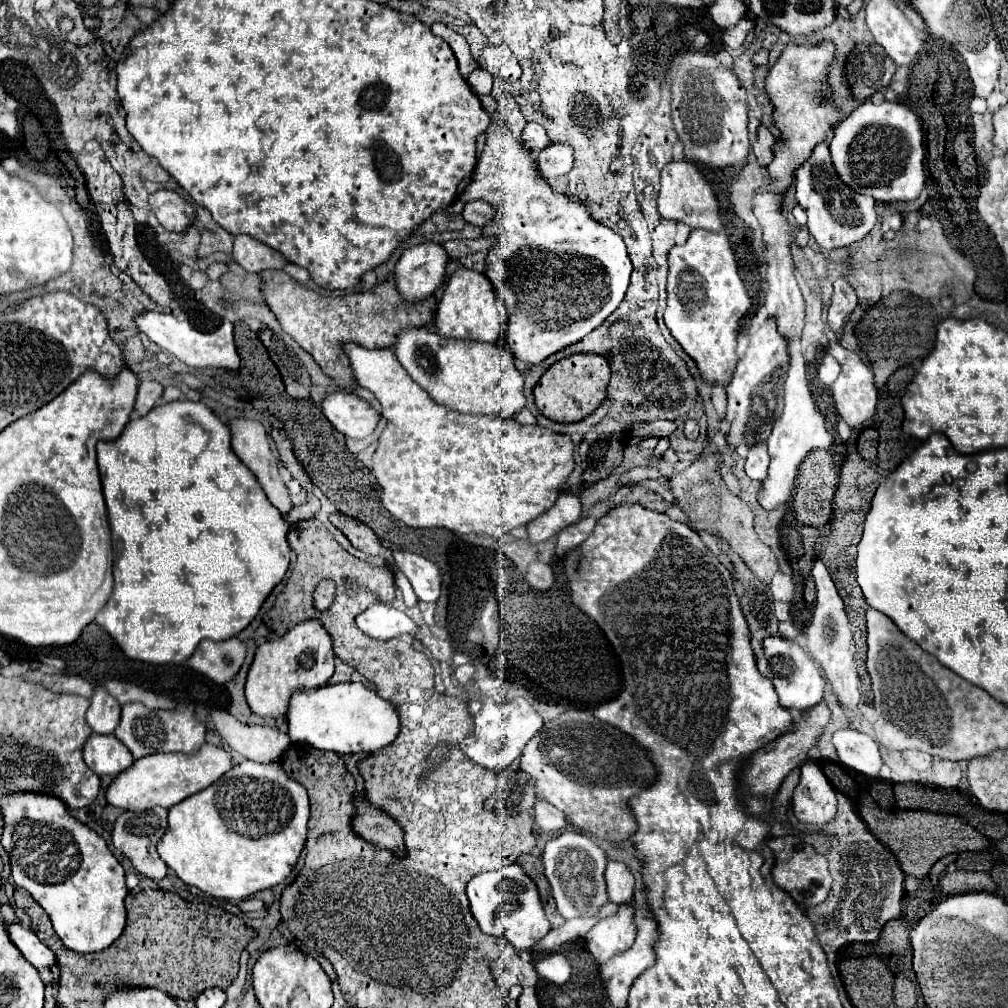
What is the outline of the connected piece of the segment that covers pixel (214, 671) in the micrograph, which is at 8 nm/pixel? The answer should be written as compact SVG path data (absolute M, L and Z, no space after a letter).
M228 638L222 642L202 640L196 652L188 658L188 666L218 684L226 684L240 670L244 656L246 644L238 638Z

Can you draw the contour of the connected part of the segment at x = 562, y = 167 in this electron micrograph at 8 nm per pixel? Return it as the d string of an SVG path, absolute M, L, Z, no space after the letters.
M550 144L538 154L538 168L546 180L568 174L572 162L572 148L568 144Z

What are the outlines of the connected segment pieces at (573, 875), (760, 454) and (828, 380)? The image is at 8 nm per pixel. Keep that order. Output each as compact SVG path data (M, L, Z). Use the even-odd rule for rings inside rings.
M568 830L558 838L552 838L544 848L542 860L544 860L544 874L552 886L558 912L566 920L576 916L592 916L602 904L608 902L604 882L606 854L594 840L590 840L588 834Z
M758 442L748 450L748 458L746 458L746 474L748 478L760 482L764 480L764 476L768 474L768 452L766 452L766 444Z
M826 354L826 356L822 358L822 362L820 362L820 368L818 368L818 378L820 378L820 382L826 384L826 386L830 386L830 384L838 378L838 374L840 374L840 364L838 364L838 360L834 360L830 354Z

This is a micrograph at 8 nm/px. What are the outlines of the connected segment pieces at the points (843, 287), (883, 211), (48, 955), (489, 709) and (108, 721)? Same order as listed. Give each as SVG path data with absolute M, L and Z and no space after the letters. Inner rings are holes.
M844 278L834 280L834 294L832 294L830 310L828 310L828 324L832 332L838 332L844 326L846 318L854 312L856 304L858 304L858 298L854 288Z
M878 202L876 204L876 210L878 210L878 216L880 216L881 230L885 233L889 230L898 232L902 230L904 226L904 220L902 220L902 214L892 206L892 204L884 204L884 202Z
M12 924L8 926L8 934L16 948L22 952L22 956L38 970L52 968L56 964L56 954L44 942L40 942L40 938L32 930L24 928L22 924Z
M486 698L482 702L482 710L474 716L474 730L470 736L466 736L460 744L460 750L476 764L490 768L494 772L500 772L502 768L508 768L524 750L526 742L542 728L540 714L524 700L514 698L512 702L498 704L492 698Z
M94 684L86 722L96 734L112 734L120 722L120 704L102 684Z

